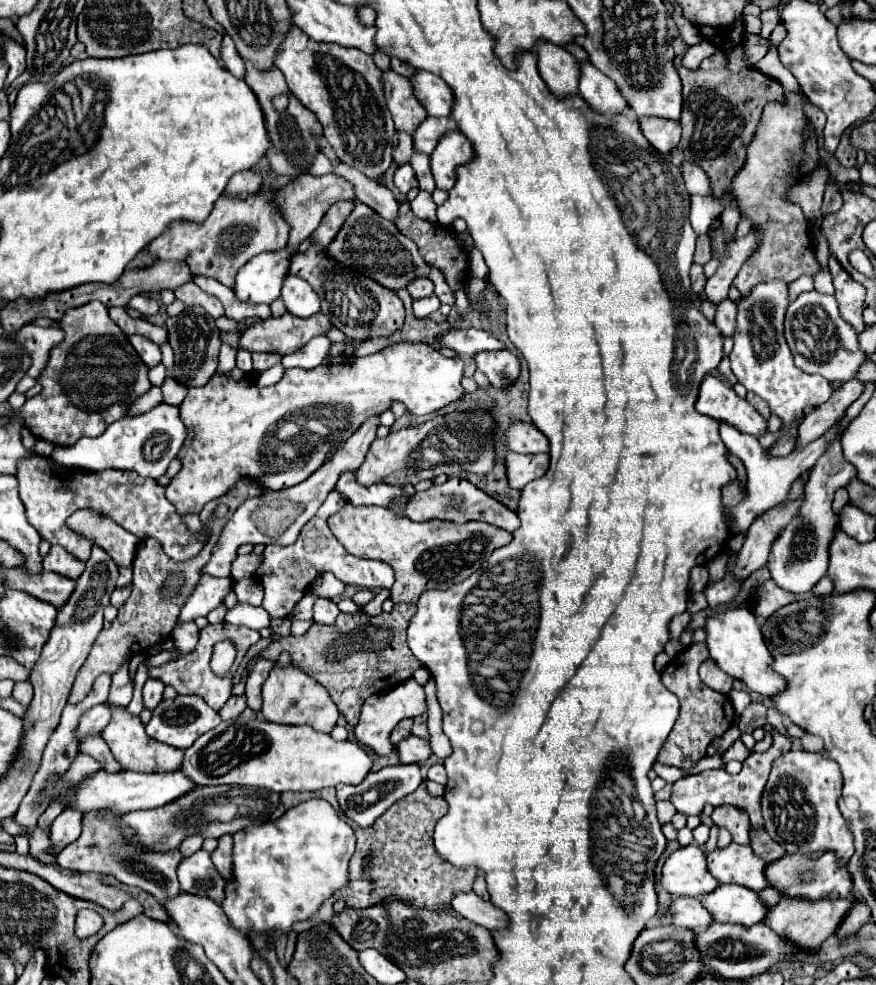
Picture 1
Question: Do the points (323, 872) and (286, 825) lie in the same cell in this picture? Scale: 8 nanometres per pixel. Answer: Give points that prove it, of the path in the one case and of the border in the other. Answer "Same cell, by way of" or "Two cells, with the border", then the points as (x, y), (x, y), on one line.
Same cell, by way of (325, 870), (303, 851)

